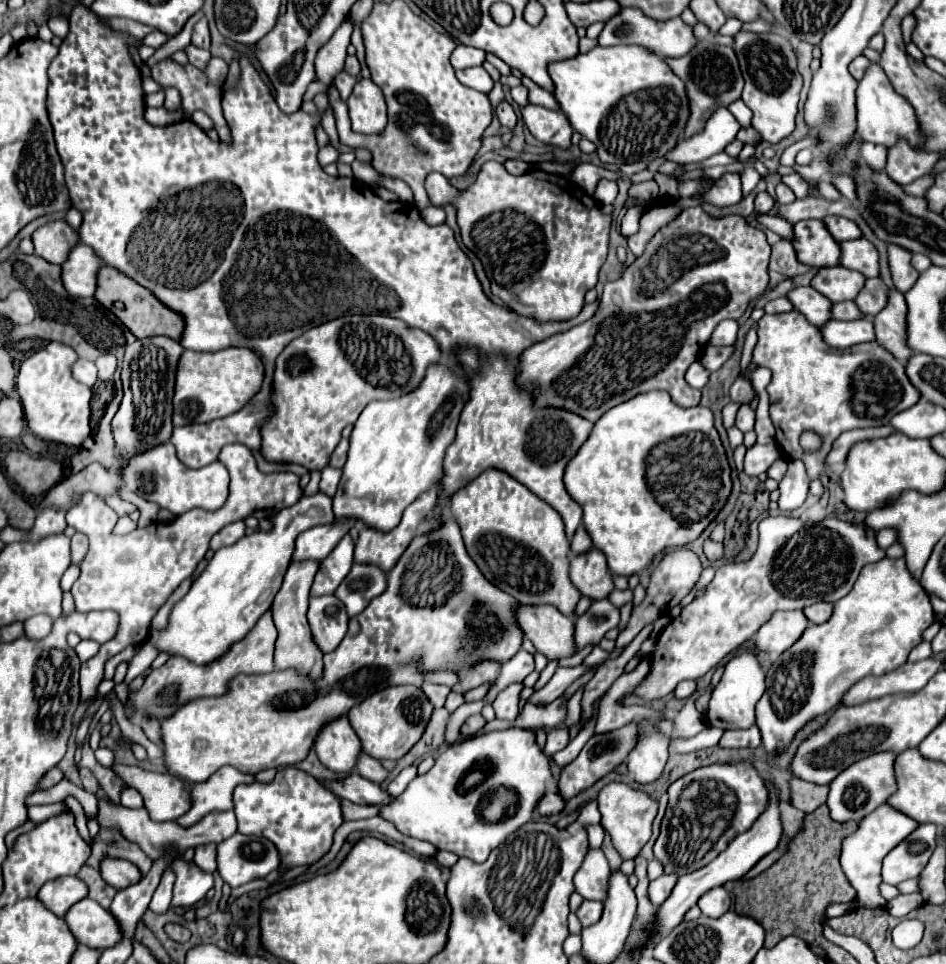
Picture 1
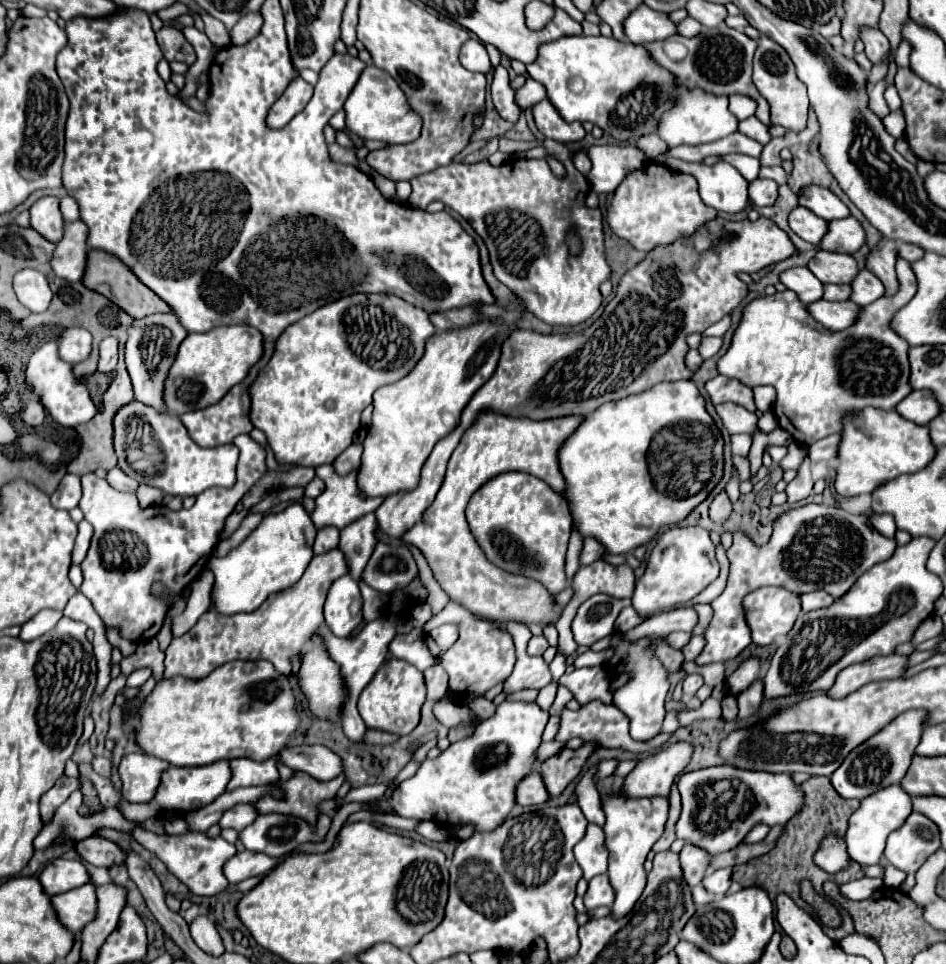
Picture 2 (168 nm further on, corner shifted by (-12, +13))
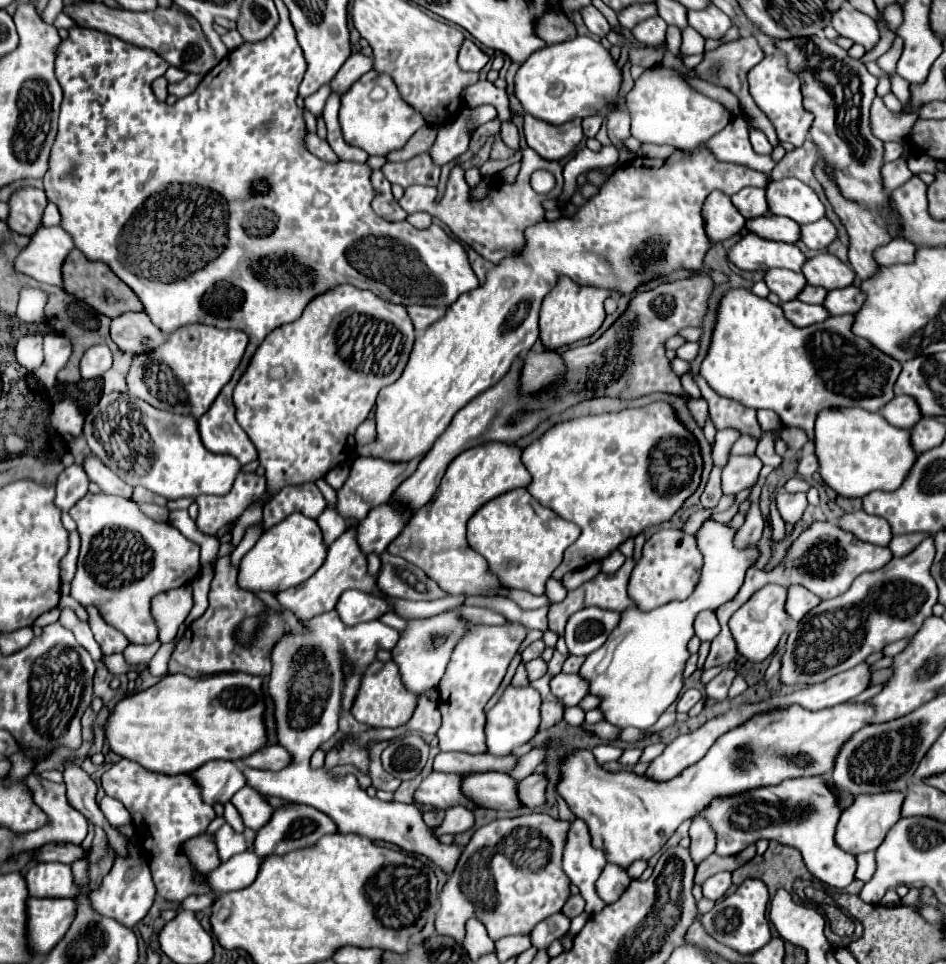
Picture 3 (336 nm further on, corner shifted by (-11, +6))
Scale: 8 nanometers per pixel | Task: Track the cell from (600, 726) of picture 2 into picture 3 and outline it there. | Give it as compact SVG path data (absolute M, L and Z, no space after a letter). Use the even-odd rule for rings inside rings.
M532 749L532 751L528 751L526 755L518 757L516 765L508 771L508 775L510 775L512 779L520 781L520 779L524 779L526 775L530 775L530 773L542 763L542 759L544 759L544 749Z

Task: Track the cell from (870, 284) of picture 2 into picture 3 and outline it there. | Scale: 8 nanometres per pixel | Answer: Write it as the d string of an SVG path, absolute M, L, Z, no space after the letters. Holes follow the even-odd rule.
M850 285L844 289L832 289L828 291L826 299L824 299L824 309L832 315L844 315L844 313L856 313L862 307L864 301L864 293L860 293L858 287Z

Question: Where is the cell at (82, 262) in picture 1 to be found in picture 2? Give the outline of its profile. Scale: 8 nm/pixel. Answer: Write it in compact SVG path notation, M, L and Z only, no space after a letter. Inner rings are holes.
M81 220L67 222L65 236L57 244L53 258L53 270L59 278L67 282L83 282L87 270L87 236L89 230Z

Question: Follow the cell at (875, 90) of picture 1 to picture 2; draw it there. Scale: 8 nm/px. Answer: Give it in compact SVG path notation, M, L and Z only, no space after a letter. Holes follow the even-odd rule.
M863 28L861 30L861 38L865 42L865 54L867 54L867 58L873 64L881 64L883 58L887 58L887 54L891 50L887 36L879 28L871 28L871 30Z

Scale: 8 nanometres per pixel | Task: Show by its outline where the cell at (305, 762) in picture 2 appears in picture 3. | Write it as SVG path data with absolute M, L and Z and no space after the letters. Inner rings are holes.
M264 745L260 751L248 755L246 759L242 759L242 763L246 767L254 767L254 769L270 769L270 771L278 771L282 767L286 767L290 761L288 751L280 745Z

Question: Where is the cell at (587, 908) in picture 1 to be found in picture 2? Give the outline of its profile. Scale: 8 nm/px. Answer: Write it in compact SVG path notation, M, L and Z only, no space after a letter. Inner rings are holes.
M601 874L601 876L595 876L593 880L589 880L589 888L585 892L587 910L599 908L599 906L611 906L611 898L615 898L615 896L611 890L611 884L607 882L607 874Z

